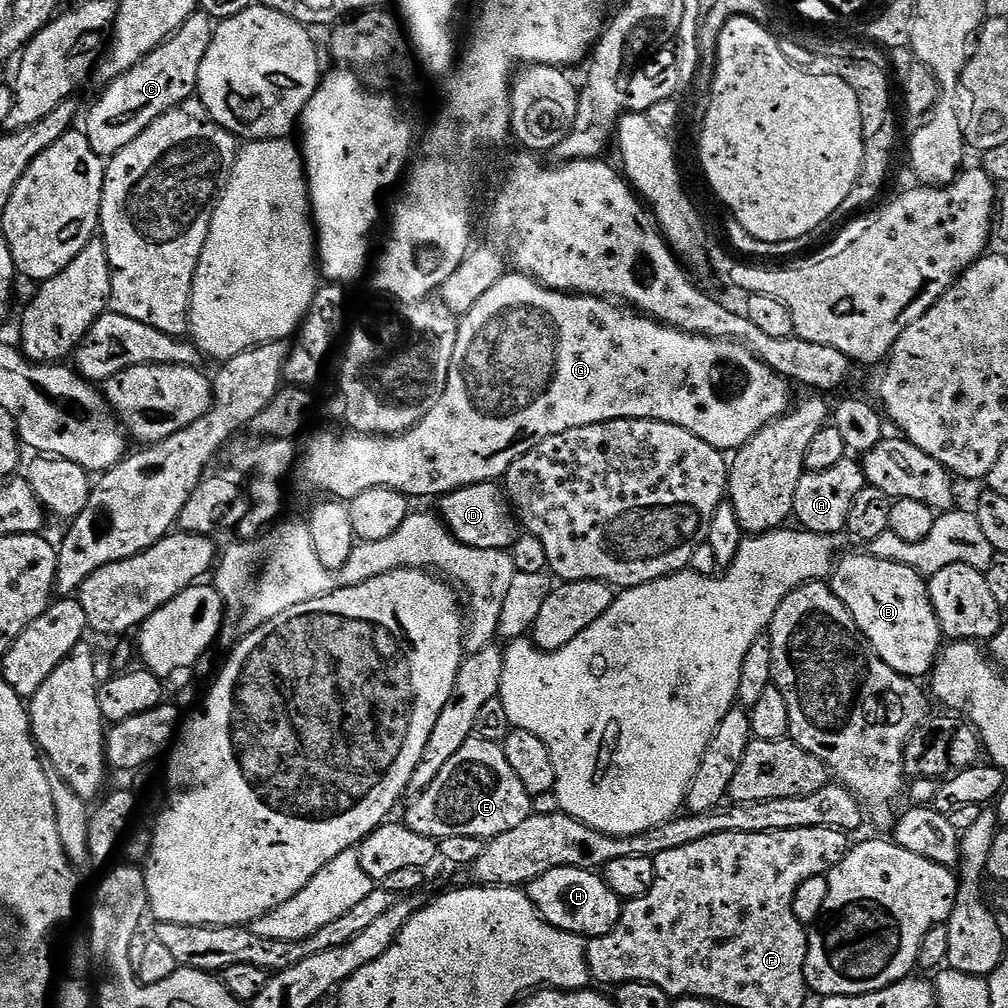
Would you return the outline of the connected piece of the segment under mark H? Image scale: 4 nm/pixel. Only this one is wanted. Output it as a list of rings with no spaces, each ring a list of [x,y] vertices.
[[[559,868],[534,878],[526,886],[530,902],[550,926],[575,936],[591,938],[610,934],[620,921],[625,901],[604,881],[603,875],[587,868]]]

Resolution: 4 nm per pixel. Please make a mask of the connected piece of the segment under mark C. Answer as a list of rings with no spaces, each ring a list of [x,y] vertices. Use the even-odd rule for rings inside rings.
[[[193,12],[168,39],[105,87],[108,89],[93,102],[82,125],[85,138],[101,158],[118,154],[118,150],[122,150],[122,146],[130,146],[130,142],[150,126],[150,122],[171,108],[181,107],[191,96],[193,99],[200,63],[212,41],[213,31],[214,22],[206,13]]]

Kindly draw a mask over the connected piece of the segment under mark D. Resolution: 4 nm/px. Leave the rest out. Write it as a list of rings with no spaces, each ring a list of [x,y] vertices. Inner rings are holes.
[[[489,482],[486,484],[471,484],[466,488],[460,488],[457,492],[449,492],[447,496],[439,501],[439,515],[442,517],[448,529],[458,542],[462,542],[471,548],[478,550],[502,552],[511,549],[512,543],[518,535],[518,521],[515,512],[512,511],[511,503],[506,495],[505,489],[499,483]]]

